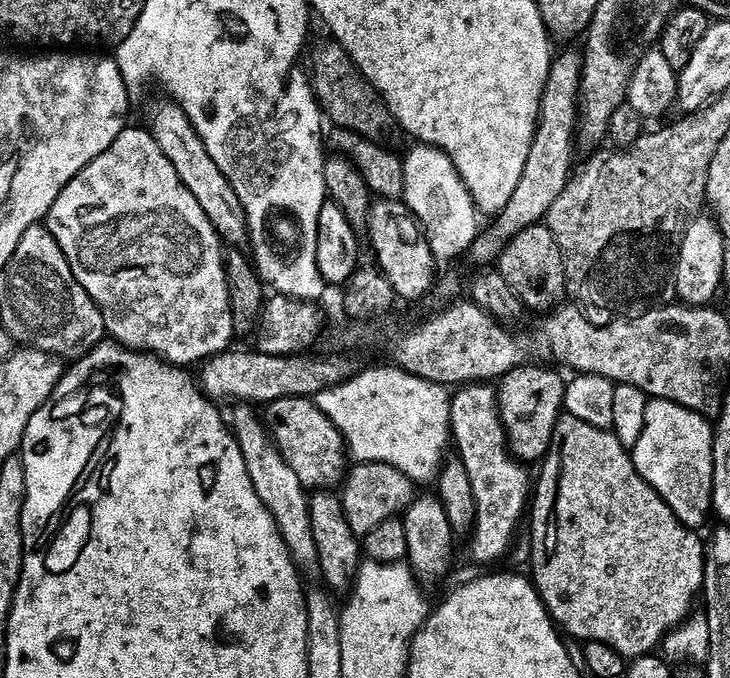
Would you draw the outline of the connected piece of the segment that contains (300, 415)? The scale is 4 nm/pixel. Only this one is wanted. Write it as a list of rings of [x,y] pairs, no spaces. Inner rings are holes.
[[[287,396],[271,400],[263,409],[262,419],[268,435],[278,446],[282,458],[286,458],[290,470],[298,474],[298,482],[302,482],[304,489],[331,489],[343,481],[346,475],[344,438],[334,426],[334,422],[316,407],[313,397]]]

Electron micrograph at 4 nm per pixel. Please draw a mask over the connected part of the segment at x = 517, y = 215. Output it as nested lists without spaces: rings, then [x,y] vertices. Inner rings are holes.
[[[579,51],[576,52],[556,52],[552,57],[552,63],[548,65],[546,82],[540,95],[540,114],[536,117],[536,133],[532,136],[530,150],[526,154],[526,166],[522,166],[522,178],[518,178],[518,186],[510,194],[506,206],[502,206],[499,212],[495,213],[492,225],[488,229],[477,231],[474,242],[468,247],[467,255],[472,256],[476,264],[488,266],[488,264],[499,257],[502,249],[508,245],[508,240],[518,234],[522,229],[528,228],[531,224],[539,224],[543,221],[546,210],[554,206],[554,198],[562,194],[562,190],[568,184],[572,164],[572,139],[578,136],[578,105],[580,103],[580,69],[582,67],[582,56]]]

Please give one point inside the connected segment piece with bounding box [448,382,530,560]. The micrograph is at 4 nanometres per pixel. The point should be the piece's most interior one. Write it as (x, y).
(501, 492)

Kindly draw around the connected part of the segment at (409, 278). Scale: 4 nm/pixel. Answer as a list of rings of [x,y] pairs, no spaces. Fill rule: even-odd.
[[[373,199],[368,207],[366,235],[372,242],[375,263],[401,301],[418,299],[424,292],[424,284],[435,282],[438,267],[436,255],[430,250],[416,215],[404,205],[403,199]]]

